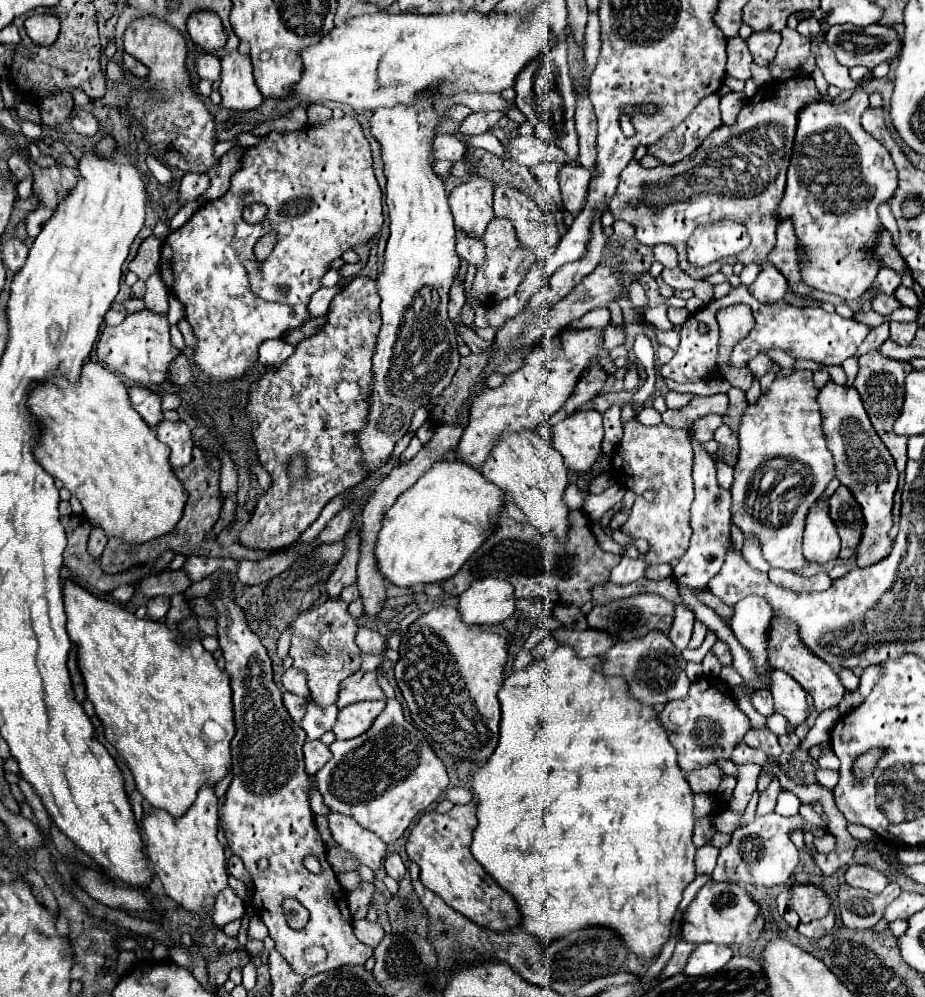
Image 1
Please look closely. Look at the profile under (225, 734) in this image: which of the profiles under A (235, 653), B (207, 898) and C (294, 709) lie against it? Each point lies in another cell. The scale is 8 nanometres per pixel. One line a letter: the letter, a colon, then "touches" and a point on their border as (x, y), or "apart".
A: touches (233, 714)
B: touches (188, 808)
C: apart

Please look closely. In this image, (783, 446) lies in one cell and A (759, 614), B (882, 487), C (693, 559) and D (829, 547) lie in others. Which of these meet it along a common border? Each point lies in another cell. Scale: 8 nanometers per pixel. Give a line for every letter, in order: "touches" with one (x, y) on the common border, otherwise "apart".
A: apart
B: touches (823, 433)
C: touches (731, 505)
D: touches (803, 533)

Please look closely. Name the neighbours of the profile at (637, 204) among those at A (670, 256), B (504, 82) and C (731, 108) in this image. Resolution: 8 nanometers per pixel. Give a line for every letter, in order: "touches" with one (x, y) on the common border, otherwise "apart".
A: touches (670, 245)
B: apart
C: touches (736, 116)

